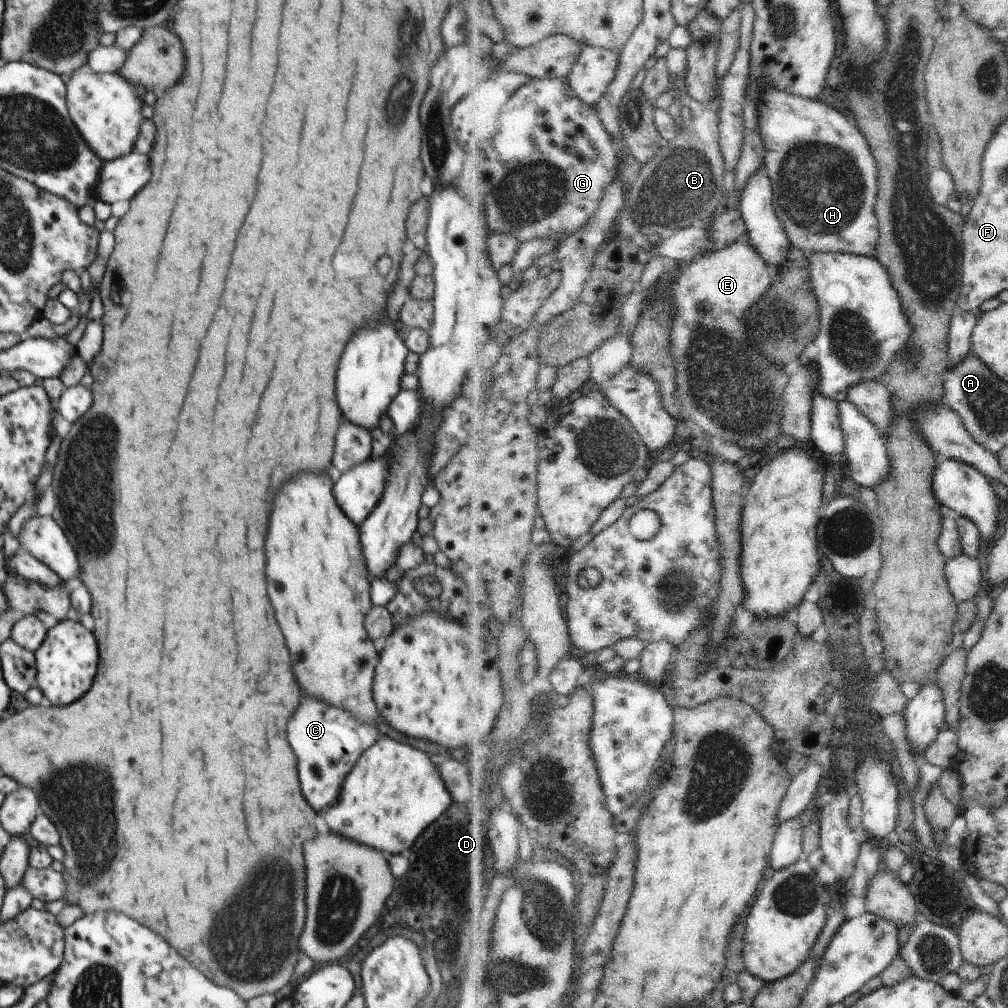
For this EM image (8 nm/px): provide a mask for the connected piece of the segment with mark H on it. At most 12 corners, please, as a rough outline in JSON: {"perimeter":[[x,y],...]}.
{"perimeter":[[765,89],[793,245],[876,255],[878,164],[826,102]]}

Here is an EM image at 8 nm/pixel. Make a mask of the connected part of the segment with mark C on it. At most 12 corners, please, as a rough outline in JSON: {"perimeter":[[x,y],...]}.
{"perimeter":[[304,696],[286,726],[300,788],[338,801],[374,723]]}

